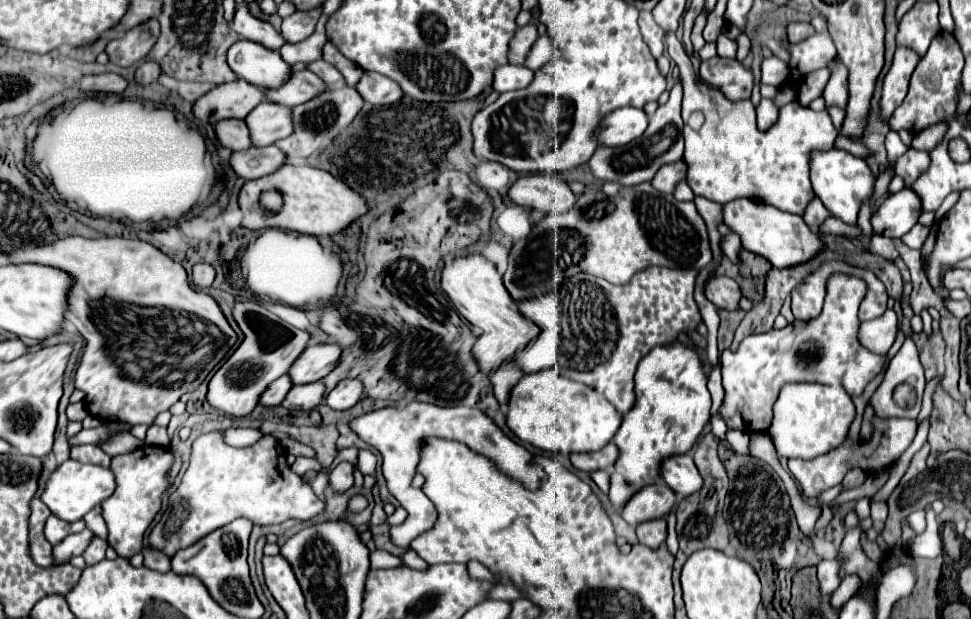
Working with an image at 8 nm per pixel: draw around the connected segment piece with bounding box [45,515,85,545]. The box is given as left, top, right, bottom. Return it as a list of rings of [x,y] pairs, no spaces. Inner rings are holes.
[[[49,517],[47,523],[45,523],[45,537],[51,545],[57,545],[59,541],[63,541],[67,535],[71,533],[79,533],[85,529],[85,521],[75,521],[75,523],[67,523],[67,521],[61,521],[57,517]]]

